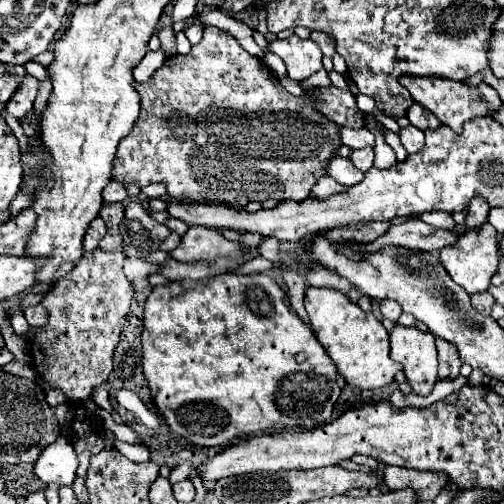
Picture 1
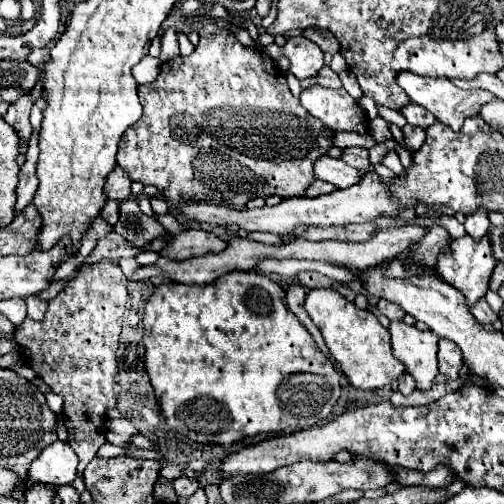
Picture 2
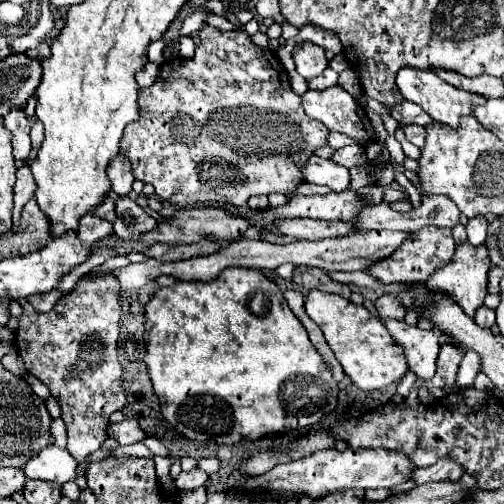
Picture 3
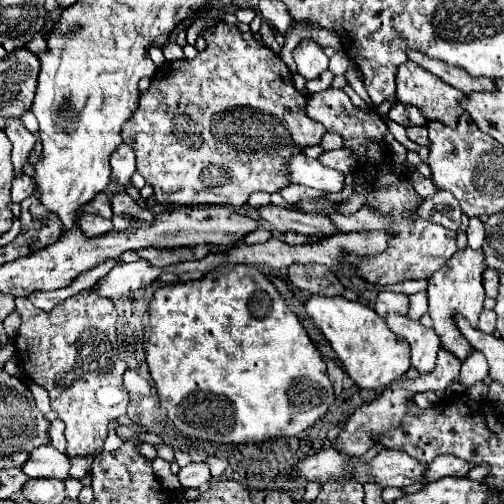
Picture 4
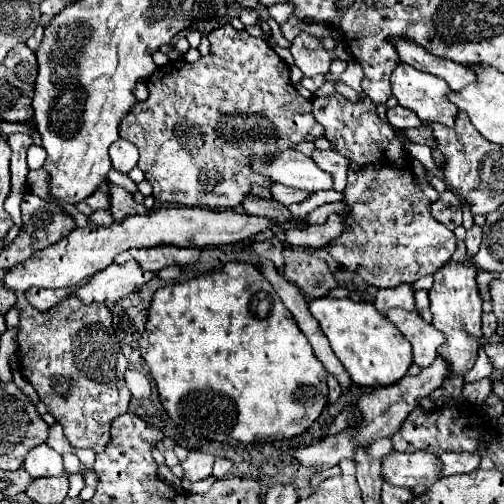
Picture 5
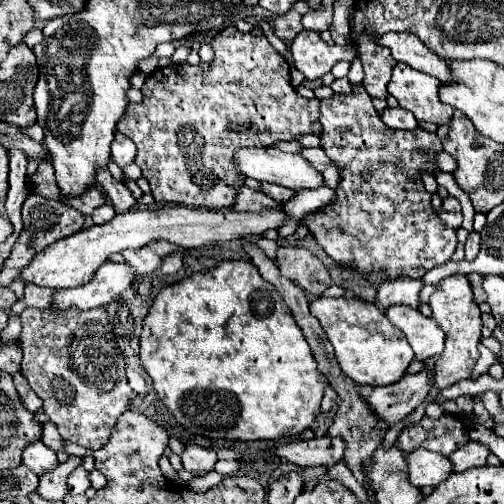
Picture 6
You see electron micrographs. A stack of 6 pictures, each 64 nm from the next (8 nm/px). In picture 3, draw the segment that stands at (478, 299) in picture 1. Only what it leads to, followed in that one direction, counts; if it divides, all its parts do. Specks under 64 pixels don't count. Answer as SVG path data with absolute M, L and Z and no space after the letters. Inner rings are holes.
M480 306L480 308L476 310L476 314L474 314L474 320L476 320L476 324L482 326L482 328L492 328L494 322L496 322L496 314L494 314L494 310L490 310L490 308L486 308L486 306Z

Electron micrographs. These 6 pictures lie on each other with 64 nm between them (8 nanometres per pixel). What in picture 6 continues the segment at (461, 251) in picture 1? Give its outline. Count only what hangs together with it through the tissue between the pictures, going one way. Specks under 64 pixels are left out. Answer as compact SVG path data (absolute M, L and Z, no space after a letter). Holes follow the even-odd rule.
M452 274L452 276L446 276L444 280L440 280L436 286L436 292L430 296L430 308L432 308L432 320L446 334L446 346L444 346L444 352L440 356L428 360L428 364L436 364L434 386L446 388L458 380L470 378L474 364L480 356L478 344L482 340L482 332L480 332L482 320L480 320L480 308L474 302L474 294L472 294L472 286L468 282L468 276L466 274Z

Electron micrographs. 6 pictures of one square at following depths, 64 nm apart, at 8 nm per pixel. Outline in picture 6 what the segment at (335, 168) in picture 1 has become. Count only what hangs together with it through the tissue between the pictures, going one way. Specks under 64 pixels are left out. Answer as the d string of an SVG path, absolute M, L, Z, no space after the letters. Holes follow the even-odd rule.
M244 148L236 152L236 160L240 164L240 172L260 182L274 182L292 190L314 190L324 186L324 176L300 154L288 154L276 148Z

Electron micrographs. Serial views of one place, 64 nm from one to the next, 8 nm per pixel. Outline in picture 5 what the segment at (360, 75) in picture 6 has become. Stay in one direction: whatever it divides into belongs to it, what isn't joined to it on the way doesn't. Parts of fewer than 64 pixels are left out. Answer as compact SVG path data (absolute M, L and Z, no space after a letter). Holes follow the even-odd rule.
M351 60L346 70L340 74L337 79L349 85L358 94L363 94L363 89L361 87L363 77L364 73L361 65L356 62L356 60Z

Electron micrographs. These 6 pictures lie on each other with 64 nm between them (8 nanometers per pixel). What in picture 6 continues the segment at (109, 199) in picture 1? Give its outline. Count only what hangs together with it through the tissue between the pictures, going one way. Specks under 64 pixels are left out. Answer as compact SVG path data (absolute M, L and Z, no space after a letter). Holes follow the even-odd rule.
M116 132L116 140L112 142L112 162L116 162L120 168L132 164L136 158L136 146L132 140L128 140L124 134Z

